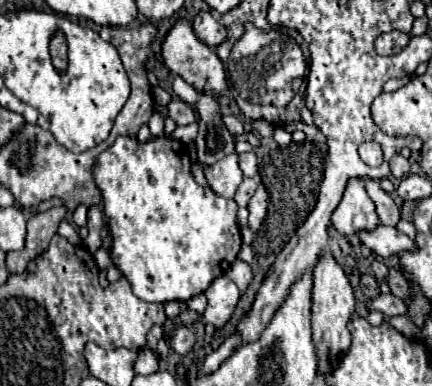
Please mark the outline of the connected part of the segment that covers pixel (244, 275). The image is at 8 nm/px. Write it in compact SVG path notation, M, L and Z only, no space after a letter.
M236 260L232 264L232 268L228 270L228 276L232 278L232 282L236 282L236 286L238 286L238 290L240 290L242 295L246 292L246 288L248 288L252 281L252 266L248 266L242 260Z

